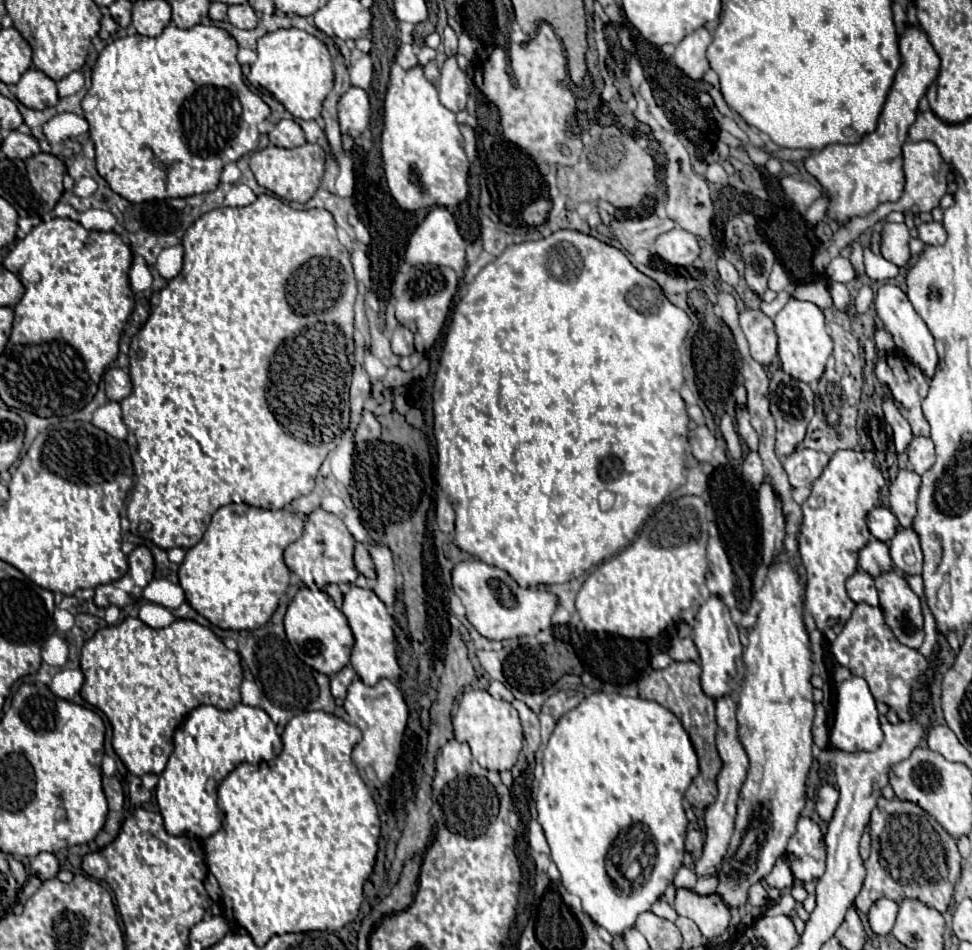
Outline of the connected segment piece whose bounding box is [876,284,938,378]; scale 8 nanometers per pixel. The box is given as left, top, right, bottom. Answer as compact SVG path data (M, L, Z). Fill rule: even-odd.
M884 284L876 296L876 312L878 312L878 318L884 322L884 328L892 334L898 352L906 352L906 356L910 356L910 360L914 360L914 364L918 364L918 368L926 372L926 378L934 378L936 366L938 366L938 356L934 350L934 336L930 334L924 320L914 312L908 296L898 286Z

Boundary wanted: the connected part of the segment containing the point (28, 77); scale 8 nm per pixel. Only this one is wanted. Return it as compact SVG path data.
M30 68L22 74L20 82L16 84L16 98L26 108L34 108L34 110L44 110L44 108L56 106L56 102L58 102L56 84L46 74Z

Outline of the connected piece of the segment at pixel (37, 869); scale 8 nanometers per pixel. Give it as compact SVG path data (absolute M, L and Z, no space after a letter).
M42 852L42 854L38 854L36 858L30 860L30 874L38 876L42 882L56 878L58 870L60 870L60 866L58 866L58 860L54 858L54 854Z

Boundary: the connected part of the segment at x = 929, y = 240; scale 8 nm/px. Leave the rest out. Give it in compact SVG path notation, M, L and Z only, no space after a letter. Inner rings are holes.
M930 222L930 224L920 224L918 226L918 238L924 244L944 244L946 240L946 230L942 222Z

